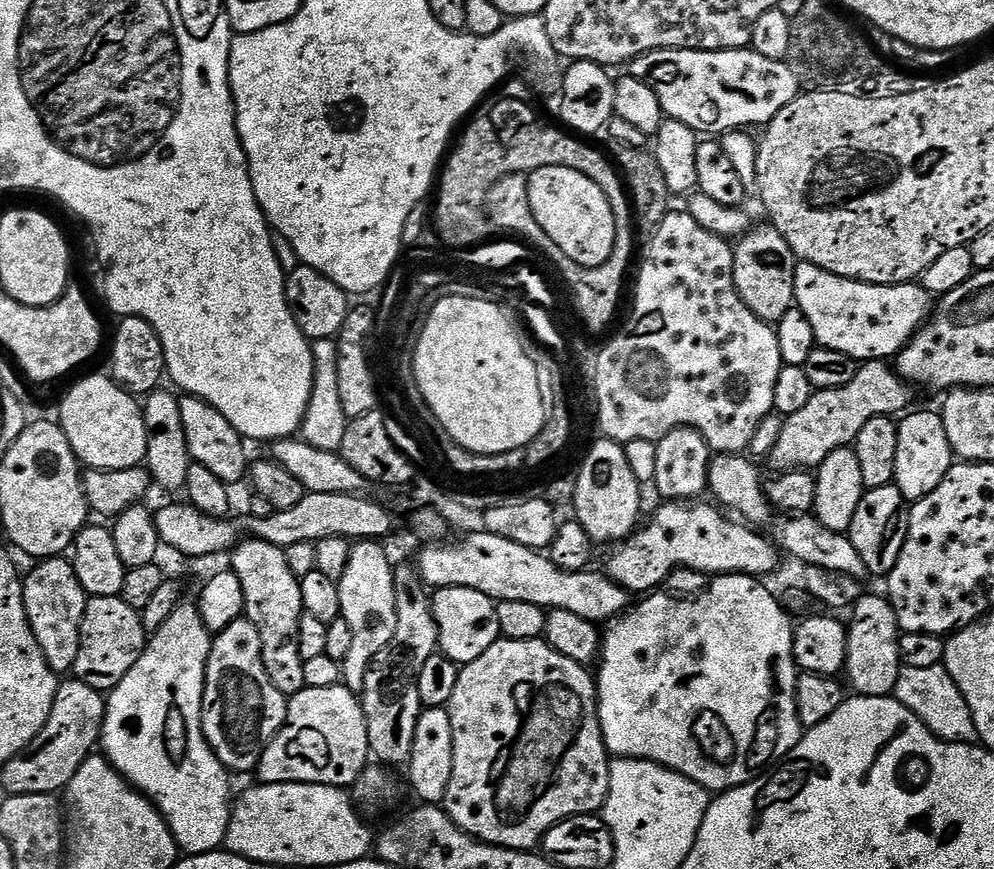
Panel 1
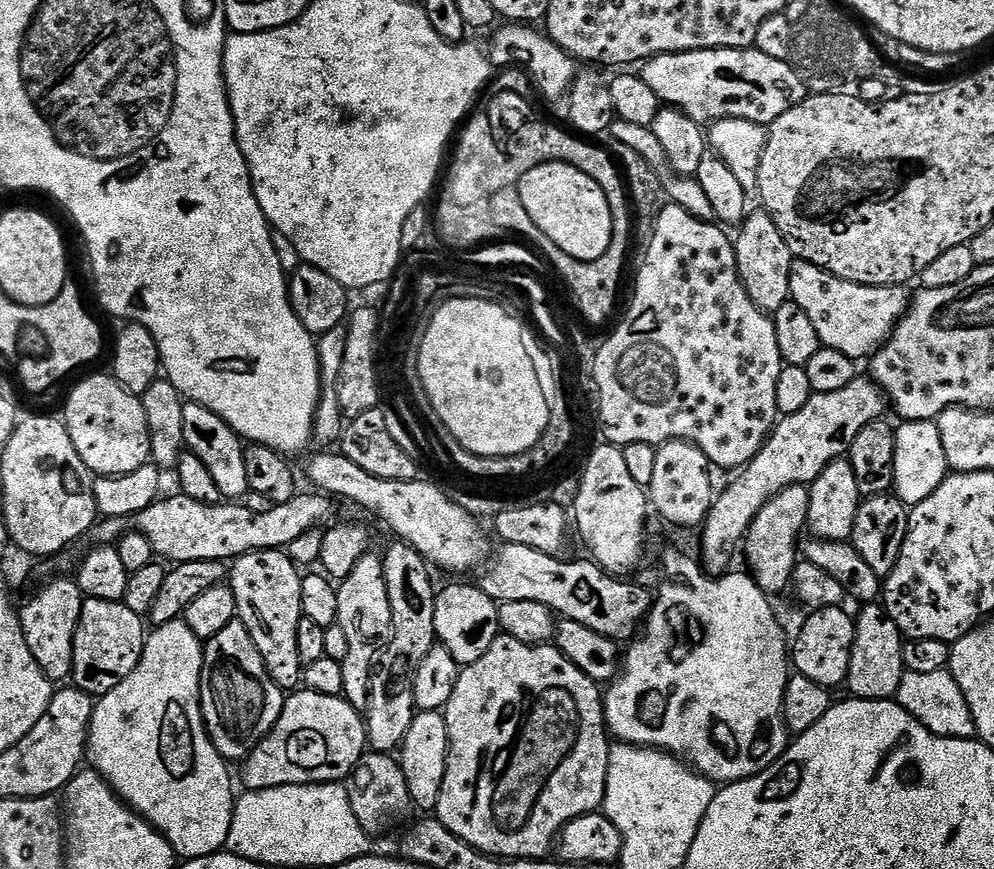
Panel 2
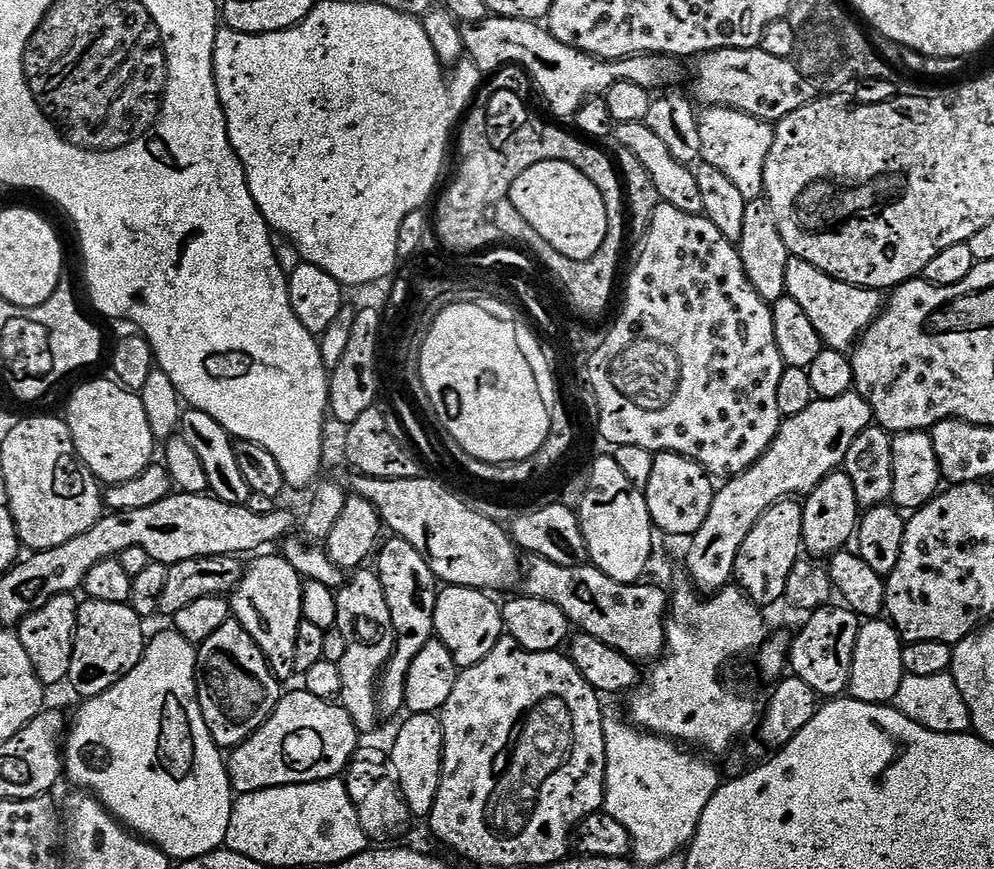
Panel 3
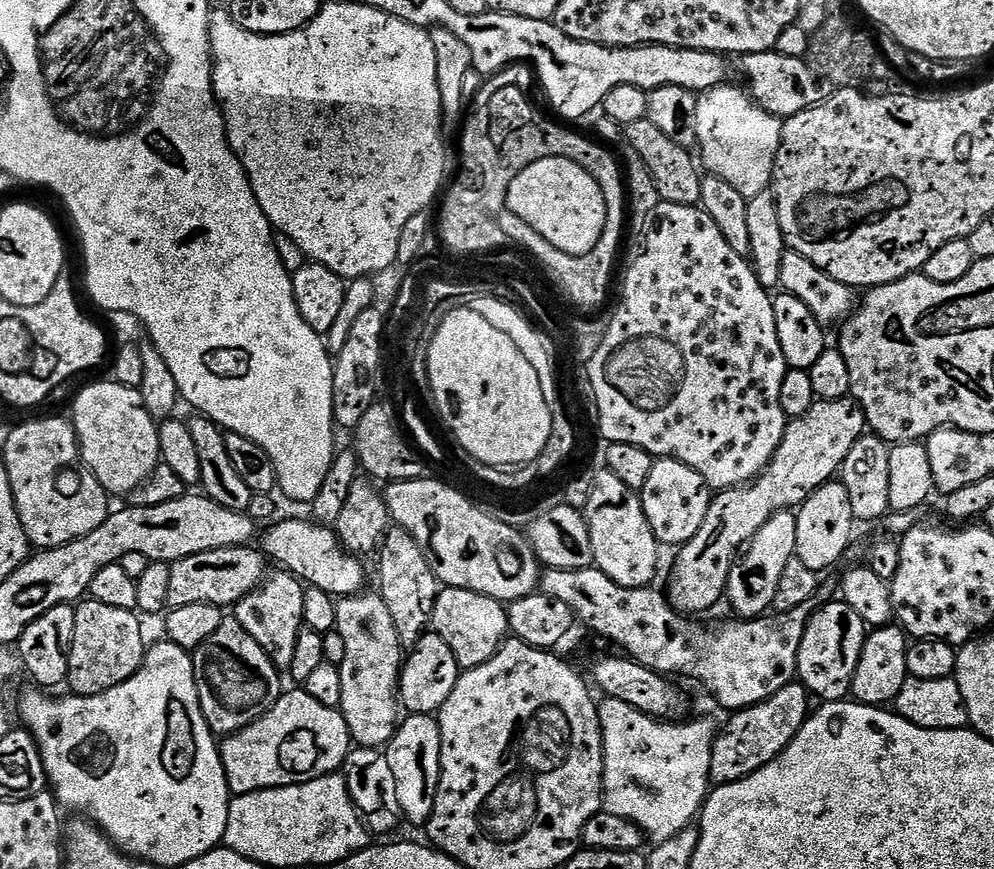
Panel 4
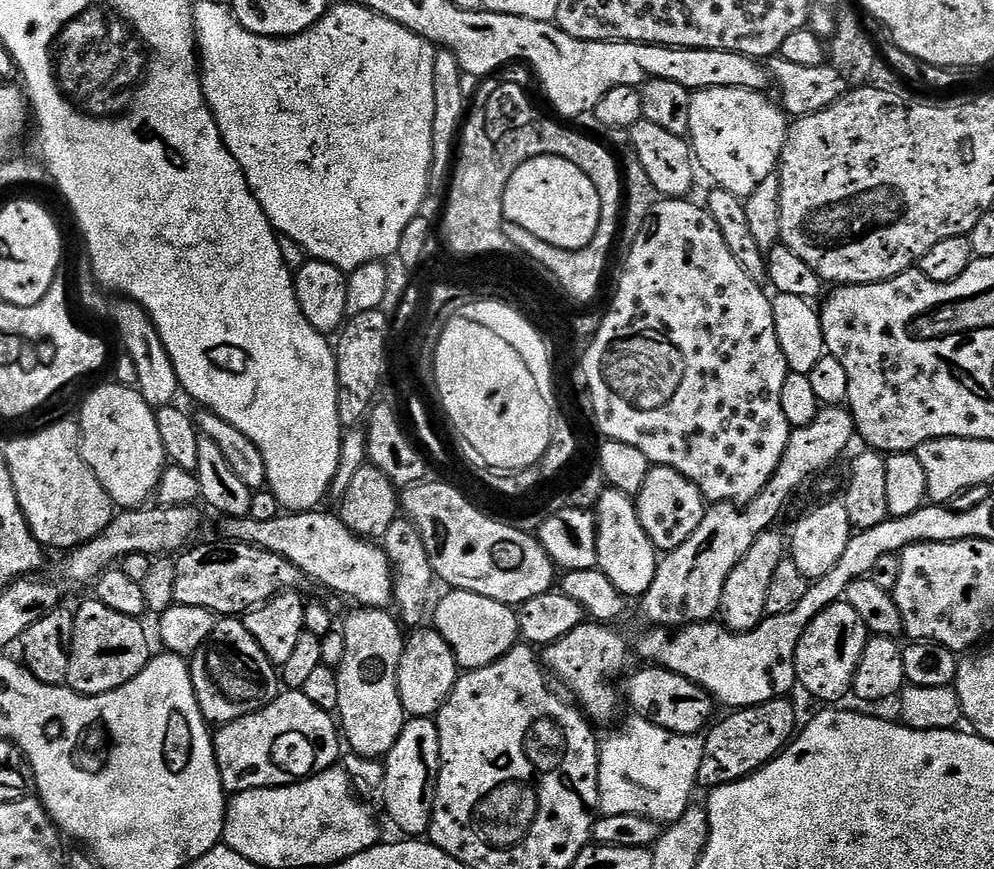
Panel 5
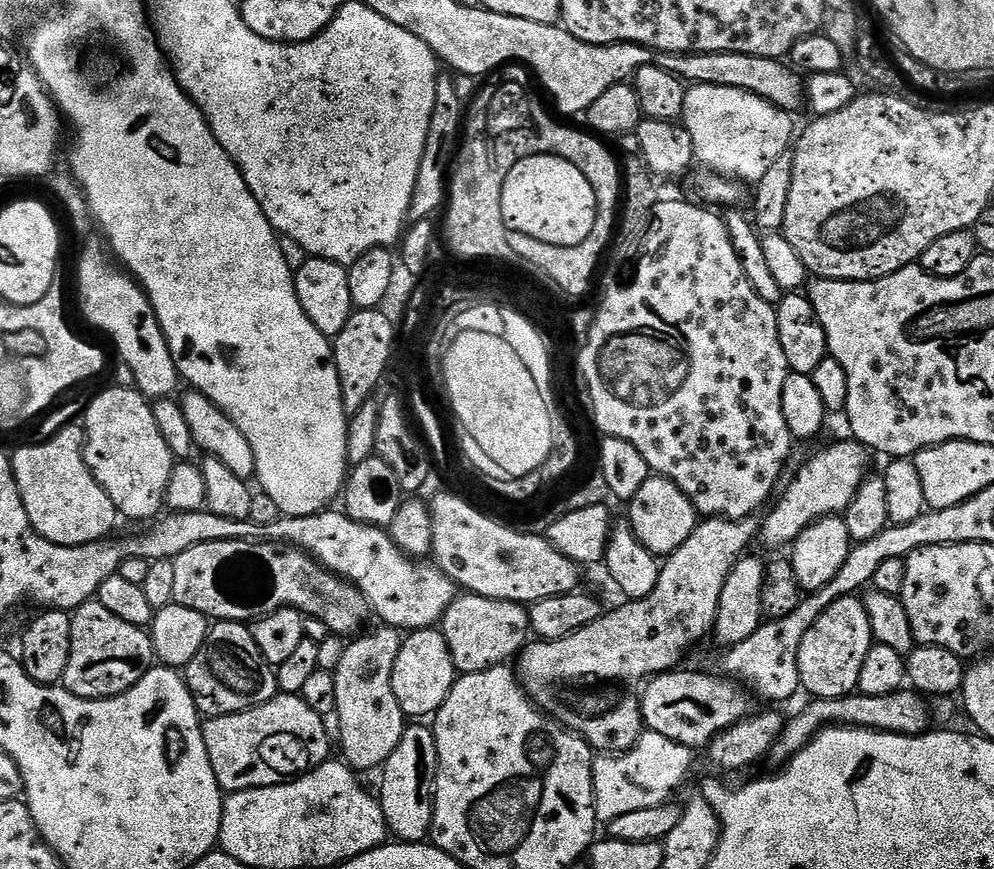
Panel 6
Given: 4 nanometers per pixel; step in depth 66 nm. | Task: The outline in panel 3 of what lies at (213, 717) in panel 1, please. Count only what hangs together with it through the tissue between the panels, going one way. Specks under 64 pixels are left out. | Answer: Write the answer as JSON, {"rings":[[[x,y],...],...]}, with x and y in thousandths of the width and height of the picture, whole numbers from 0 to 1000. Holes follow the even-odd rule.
{"rings":[[[235,711],[215,725],[197,751],[197,797],[203,822],[213,841],[217,860],[232,863],[274,825],[284,800],[283,784],[272,771],[264,748]]]}

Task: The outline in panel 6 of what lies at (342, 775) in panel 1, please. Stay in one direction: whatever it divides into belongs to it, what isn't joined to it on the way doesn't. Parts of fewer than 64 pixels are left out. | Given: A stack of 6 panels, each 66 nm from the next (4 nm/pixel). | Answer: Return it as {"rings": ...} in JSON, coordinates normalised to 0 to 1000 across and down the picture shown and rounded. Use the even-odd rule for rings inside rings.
{"rings":[[[280,799],[272,808],[268,808],[259,815],[230,824],[214,824],[206,827],[203,837],[205,839],[205,853],[207,854],[207,868],[211,868],[211,881],[215,881],[215,891],[219,895],[222,908],[226,913],[230,913],[252,909],[253,907],[267,907],[277,902],[288,902],[290,899],[298,896],[299,893],[306,892],[311,885],[319,884],[322,879],[325,879],[332,870],[332,865],[330,865],[330,838],[326,833],[329,833],[327,825],[322,824],[316,817],[312,817],[312,812],[308,812],[308,808],[301,799]]]}

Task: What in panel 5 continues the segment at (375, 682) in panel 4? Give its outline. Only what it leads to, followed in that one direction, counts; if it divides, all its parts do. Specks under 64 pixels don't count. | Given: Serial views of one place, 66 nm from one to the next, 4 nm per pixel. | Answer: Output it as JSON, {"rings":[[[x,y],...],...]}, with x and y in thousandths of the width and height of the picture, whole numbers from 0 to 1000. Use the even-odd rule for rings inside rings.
{"rings":[[[355,699],[355,704],[346,713],[344,726],[348,739],[348,753],[342,768],[338,770],[340,780],[340,812],[337,823],[340,825],[340,838],[344,852],[350,856],[352,865],[366,873],[379,875],[389,871],[390,864],[400,854],[400,845],[404,845],[408,820],[404,812],[404,803],[400,799],[400,766],[406,751],[407,728],[402,728],[404,718],[393,703],[385,700]]]}

